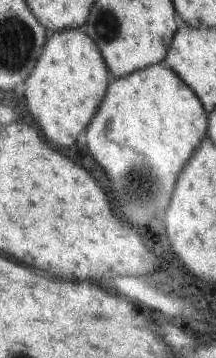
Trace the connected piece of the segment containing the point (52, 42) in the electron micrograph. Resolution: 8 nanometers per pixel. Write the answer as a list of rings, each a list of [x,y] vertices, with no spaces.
[[[84,29],[50,33],[40,60],[25,83],[27,107],[45,137],[53,145],[69,149],[87,131],[111,80],[101,48]]]

